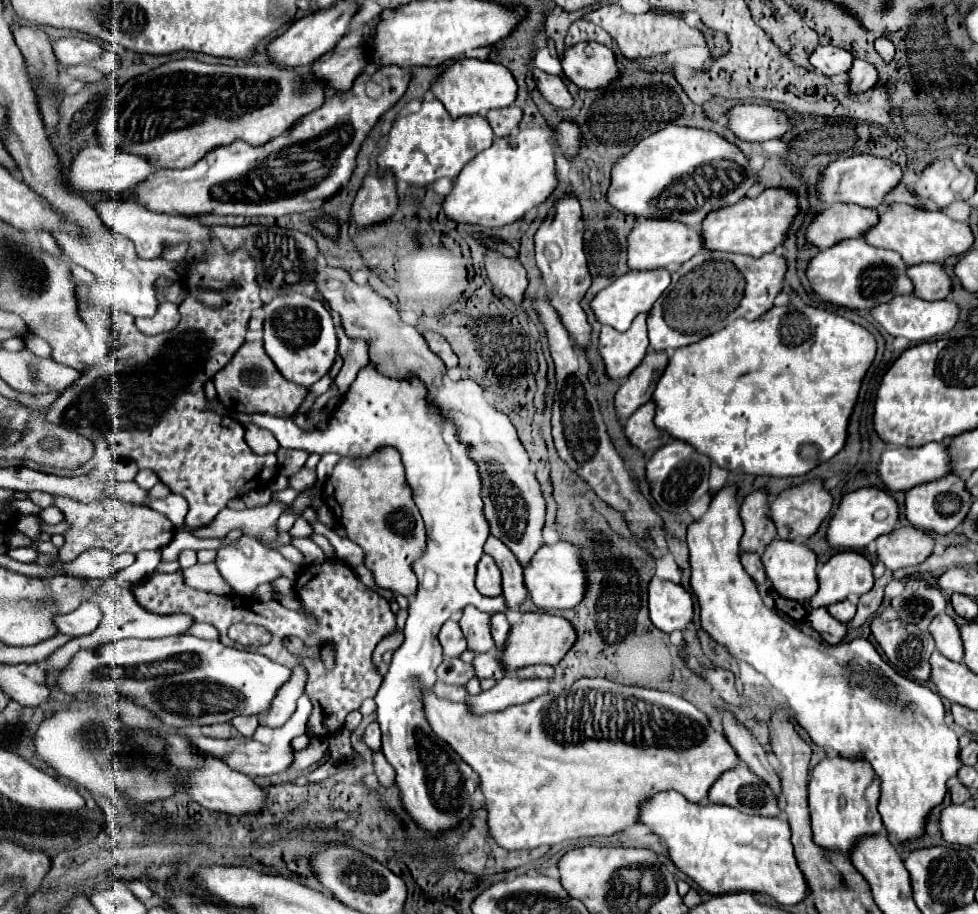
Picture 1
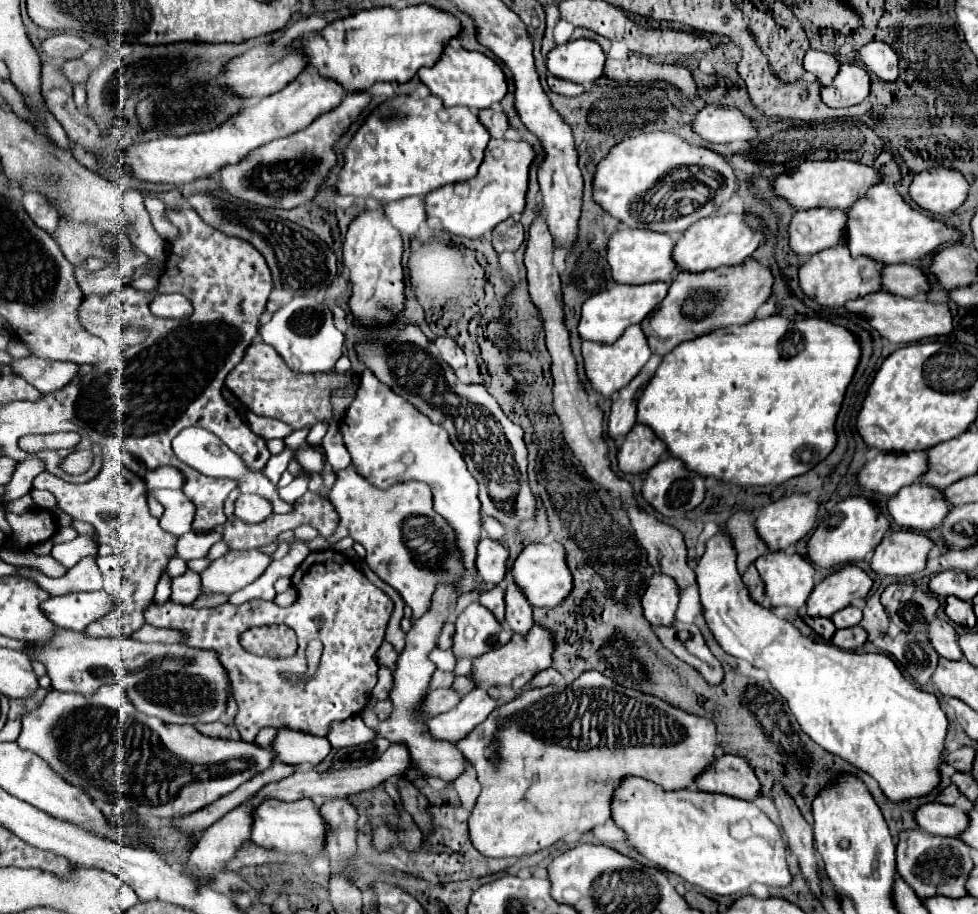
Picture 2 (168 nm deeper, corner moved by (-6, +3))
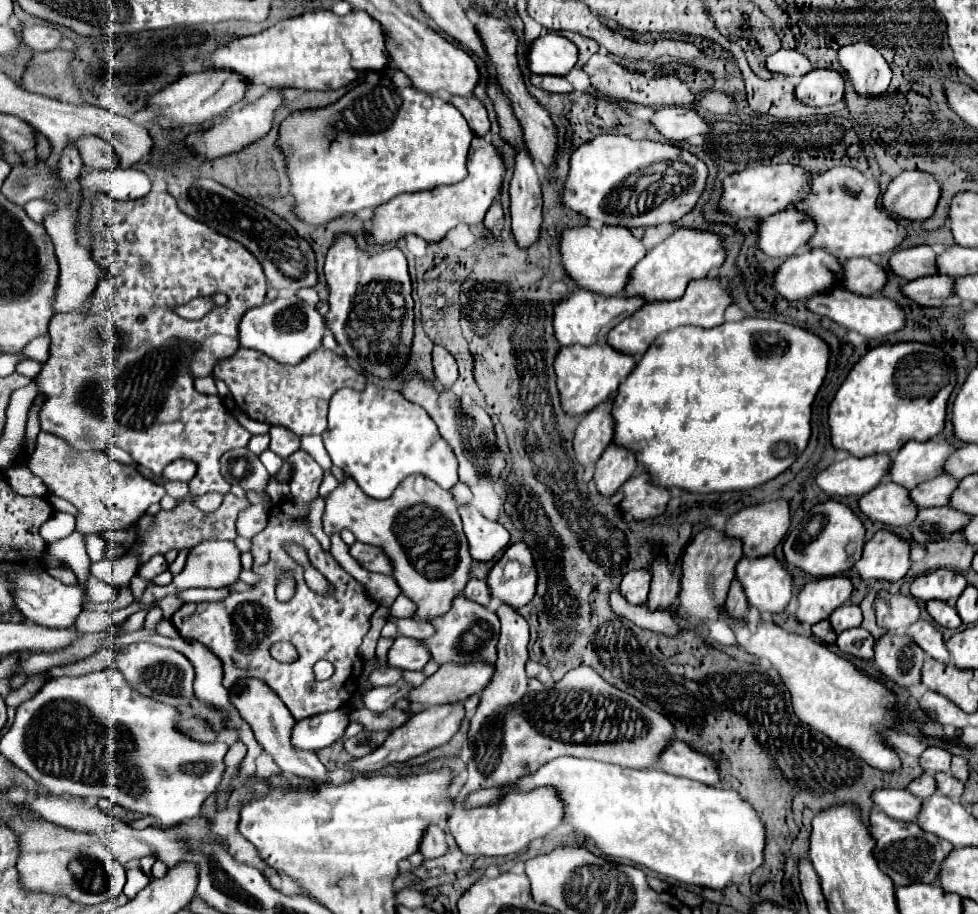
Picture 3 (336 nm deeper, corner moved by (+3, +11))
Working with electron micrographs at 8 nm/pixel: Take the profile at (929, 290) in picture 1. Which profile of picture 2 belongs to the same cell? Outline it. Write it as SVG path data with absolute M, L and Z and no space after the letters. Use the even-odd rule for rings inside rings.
M890 264L882 268L882 290L902 298L922 300L928 290L928 278L916 266Z

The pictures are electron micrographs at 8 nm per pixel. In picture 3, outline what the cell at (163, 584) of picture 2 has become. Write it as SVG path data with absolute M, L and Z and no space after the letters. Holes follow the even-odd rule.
M141 608L139 612L135 612L133 616L129 616L121 626L125 628L125 630L139 630L141 626L143 626L143 622L145 622L145 616L147 616L147 608Z

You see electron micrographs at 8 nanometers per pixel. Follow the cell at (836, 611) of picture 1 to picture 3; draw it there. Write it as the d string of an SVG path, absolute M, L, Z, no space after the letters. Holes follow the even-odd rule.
M843 604L839 606L831 616L829 616L829 622L833 624L835 632L843 632L843 630L849 630L849 628L855 628L859 626L863 620L861 616L861 608L855 606L855 604Z

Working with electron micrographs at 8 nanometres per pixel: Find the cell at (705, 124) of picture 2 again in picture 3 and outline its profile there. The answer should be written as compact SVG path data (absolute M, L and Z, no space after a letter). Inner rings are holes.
M665 106L653 116L651 124L671 142L683 142L691 136L711 132L711 124L697 110L687 106Z

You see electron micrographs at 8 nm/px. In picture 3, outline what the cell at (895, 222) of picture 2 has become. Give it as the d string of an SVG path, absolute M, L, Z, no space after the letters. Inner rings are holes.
M831 168L817 174L809 196L801 204L795 204L795 208L807 212L817 224L817 232L809 242L809 248L825 248L825 252L837 256L839 260L887 254L895 250L907 238L907 232L877 202L879 196L879 182L865 178L865 174L857 168Z

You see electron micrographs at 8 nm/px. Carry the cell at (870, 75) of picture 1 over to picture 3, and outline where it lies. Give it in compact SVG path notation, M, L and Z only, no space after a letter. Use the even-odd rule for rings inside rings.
M829 68L811 70L809 74L805 74L801 84L795 88L795 96L807 106L837 104L845 96L843 74L829 70Z

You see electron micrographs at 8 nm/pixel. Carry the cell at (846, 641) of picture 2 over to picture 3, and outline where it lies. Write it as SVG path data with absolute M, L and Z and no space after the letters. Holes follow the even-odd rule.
M849 628L837 636L837 646L857 658L873 658L875 638L863 628Z

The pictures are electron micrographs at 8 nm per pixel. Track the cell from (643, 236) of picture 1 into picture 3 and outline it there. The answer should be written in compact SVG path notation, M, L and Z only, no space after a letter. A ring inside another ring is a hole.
M577 226L563 232L561 254L565 272L579 284L579 288L613 296L621 294L631 280L631 270L647 254L647 248L625 226Z

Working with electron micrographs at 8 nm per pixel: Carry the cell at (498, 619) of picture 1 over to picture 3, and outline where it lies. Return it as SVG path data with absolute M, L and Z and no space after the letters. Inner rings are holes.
M477 578L469 580L465 590L463 590L463 594L469 600L473 600L477 604L483 604L483 606L489 606L489 602L491 602L491 588L487 586L485 580L477 580Z

